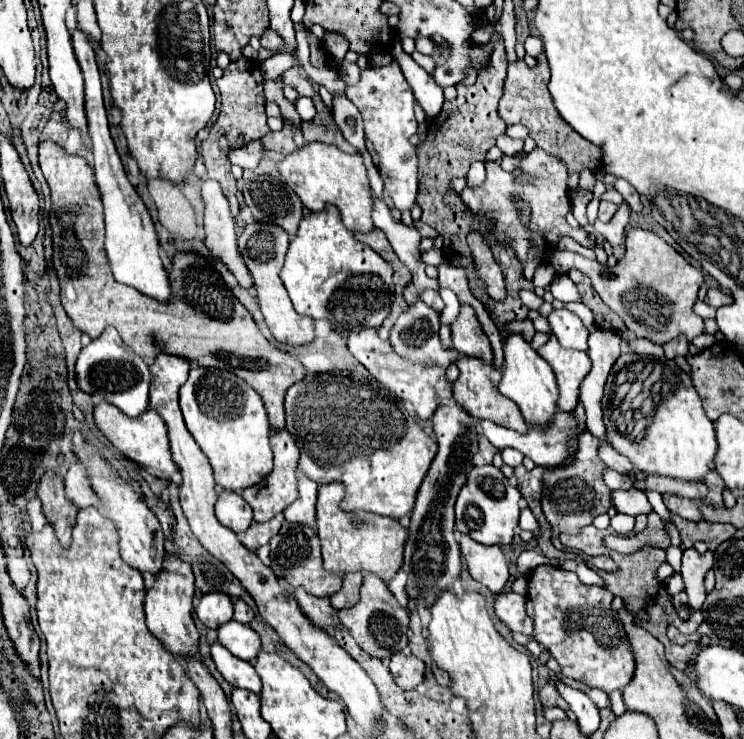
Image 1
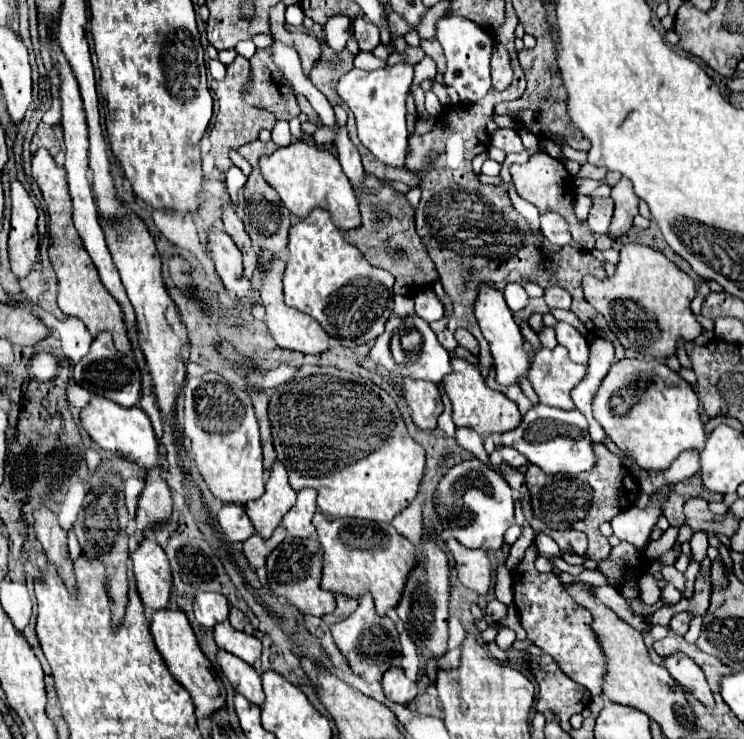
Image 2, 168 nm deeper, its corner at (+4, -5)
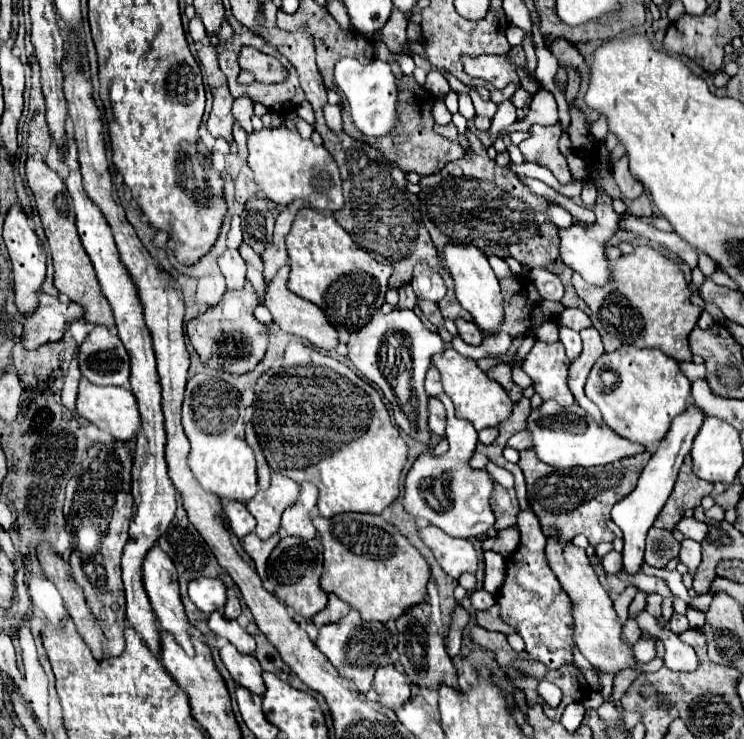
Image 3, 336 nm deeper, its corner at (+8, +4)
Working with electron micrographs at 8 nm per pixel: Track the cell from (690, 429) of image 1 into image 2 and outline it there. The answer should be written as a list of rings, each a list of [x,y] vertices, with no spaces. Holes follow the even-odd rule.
[[[624,358],[612,364],[608,376],[600,384],[594,398],[594,418],[608,434],[608,438],[626,454],[630,456],[642,470],[646,472],[662,472],[668,470],[670,464],[686,450],[702,450],[706,444],[706,432],[704,422],[698,412],[698,398],[694,388],[682,380],[674,370],[670,370],[666,364],[652,360],[642,362],[638,359]],[[626,380],[650,380],[644,392],[638,392],[636,404],[624,414],[616,416],[610,408],[610,398],[614,396],[612,390],[620,388],[620,382]]]

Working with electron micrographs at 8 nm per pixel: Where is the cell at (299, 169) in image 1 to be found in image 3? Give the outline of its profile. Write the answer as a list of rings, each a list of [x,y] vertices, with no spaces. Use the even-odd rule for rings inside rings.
[[[264,127],[248,133],[248,167],[254,173],[254,181],[266,199],[286,207],[292,199],[304,199],[318,211],[338,211],[344,205],[342,179],[334,157],[326,147],[314,145],[310,139],[302,139],[288,127]]]

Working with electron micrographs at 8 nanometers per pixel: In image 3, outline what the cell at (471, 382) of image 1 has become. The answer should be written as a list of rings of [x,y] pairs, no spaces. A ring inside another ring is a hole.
[[[448,347],[446,351],[436,353],[432,357],[432,363],[440,371],[442,387],[444,387],[446,395],[452,399],[452,403],[456,407],[456,417],[472,421],[476,431],[482,431],[486,427],[496,427],[498,423],[502,423],[512,413],[514,403],[510,401],[504,387],[500,383],[492,381],[482,369],[478,369],[474,359],[464,357],[458,351],[454,351],[452,347]]]

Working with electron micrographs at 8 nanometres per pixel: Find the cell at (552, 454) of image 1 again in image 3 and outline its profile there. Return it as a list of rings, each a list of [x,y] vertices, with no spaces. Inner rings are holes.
[[[544,401],[544,405],[530,413],[528,431],[534,437],[534,451],[546,465],[554,469],[568,469],[568,467],[594,467],[594,465],[608,465],[626,457],[634,457],[644,453],[646,447],[632,443],[612,431],[608,425],[598,423],[590,413],[586,413],[578,403],[570,409],[560,407],[554,401]]]

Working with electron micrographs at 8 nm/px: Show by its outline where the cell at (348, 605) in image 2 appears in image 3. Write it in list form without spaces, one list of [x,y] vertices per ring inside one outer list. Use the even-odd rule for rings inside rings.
[[[328,595],[328,605],[326,605],[326,609],[320,611],[312,621],[314,621],[314,625],[322,627],[322,625],[326,625],[326,623],[336,623],[336,621],[340,621],[344,615],[348,615],[348,611],[350,611],[350,605],[348,605],[348,603],[340,601],[336,595]]]

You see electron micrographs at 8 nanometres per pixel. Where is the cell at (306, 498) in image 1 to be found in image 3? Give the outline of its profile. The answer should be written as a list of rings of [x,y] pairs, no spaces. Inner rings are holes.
[[[312,483],[300,485],[298,501],[294,505],[290,505],[282,515],[282,527],[288,535],[302,537],[302,539],[316,537],[316,527],[312,525],[312,517],[310,517],[310,513],[316,507],[316,497],[318,497],[316,485],[312,485]]]

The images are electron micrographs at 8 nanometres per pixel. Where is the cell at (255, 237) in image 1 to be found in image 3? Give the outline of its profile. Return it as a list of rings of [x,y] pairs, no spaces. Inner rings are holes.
[[[284,265],[284,267],[276,273],[276,277],[270,281],[268,291],[266,291],[264,305],[266,305],[268,311],[272,313],[274,323],[278,323],[282,331],[292,333],[292,335],[298,335],[298,337],[310,341],[312,345],[316,345],[316,347],[320,347],[320,349],[326,349],[326,351],[336,349],[336,345],[338,345],[338,331],[330,325],[330,321],[328,321],[326,315],[320,311],[320,307],[316,307],[314,303],[310,303],[310,301],[298,297],[296,293],[292,293],[292,291],[288,289],[288,273],[290,273],[290,267]]]

